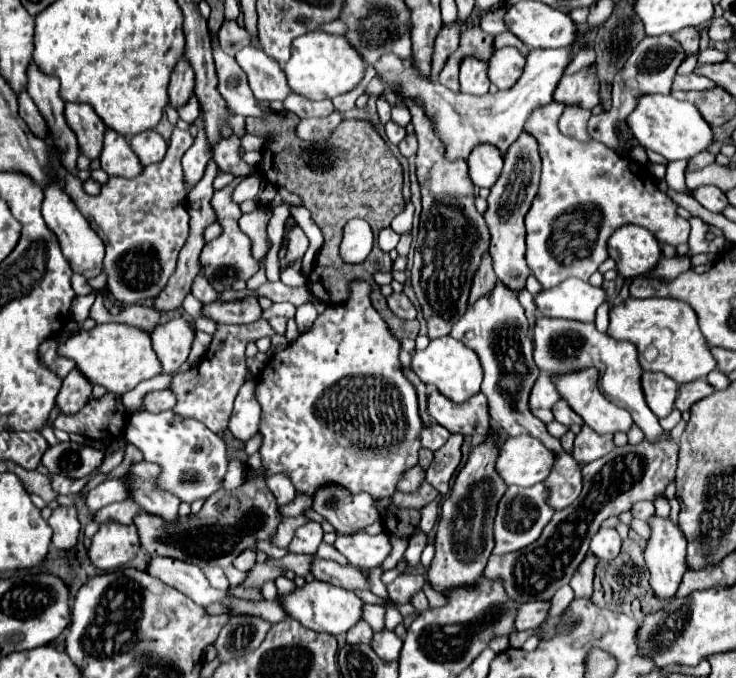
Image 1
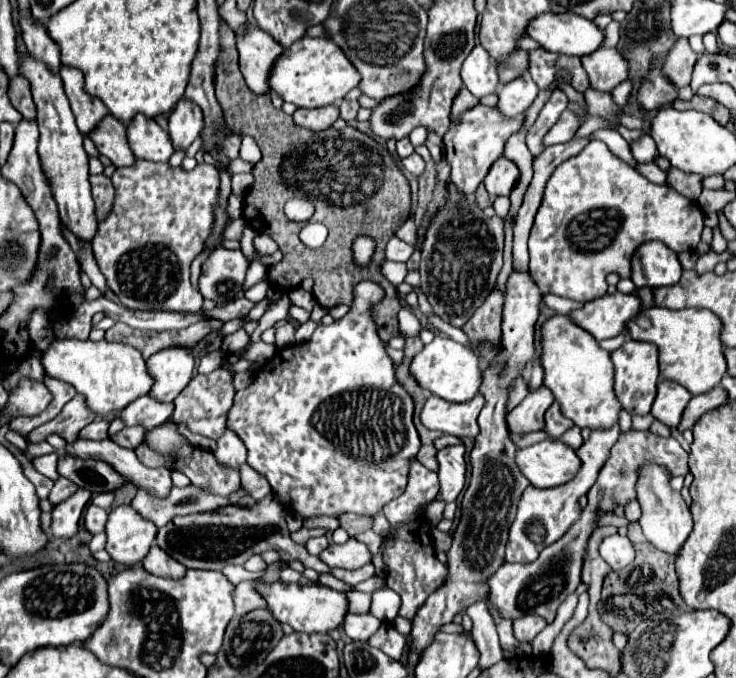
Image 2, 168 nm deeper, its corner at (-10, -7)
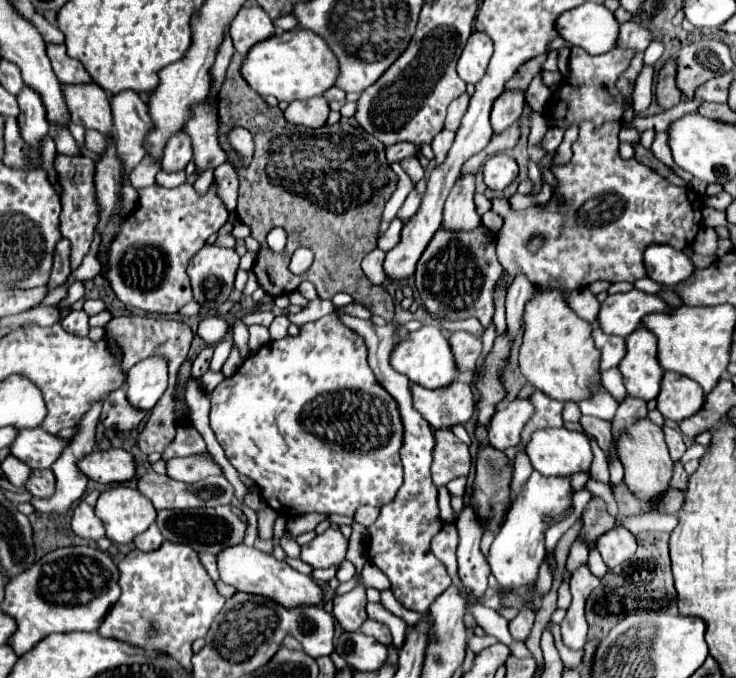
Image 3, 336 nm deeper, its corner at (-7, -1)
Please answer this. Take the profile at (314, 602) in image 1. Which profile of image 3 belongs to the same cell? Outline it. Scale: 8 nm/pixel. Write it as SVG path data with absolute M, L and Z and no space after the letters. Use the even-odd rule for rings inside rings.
M245 544L229 546L229 550L223 550L223 554L217 554L217 570L221 582L237 588L239 592L259 594L265 598L271 598L273 602L279 602L285 608L295 606L315 606L321 602L321 588L313 582L311 576L305 576L297 570L293 570L289 564L279 562L271 554L265 554L257 548L249 548Z

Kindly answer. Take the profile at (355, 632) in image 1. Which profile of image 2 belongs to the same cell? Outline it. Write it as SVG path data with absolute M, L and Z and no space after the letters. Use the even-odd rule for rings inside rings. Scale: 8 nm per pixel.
M348 614L344 620L344 632L358 642L368 642L368 638L380 628L380 620L372 614Z

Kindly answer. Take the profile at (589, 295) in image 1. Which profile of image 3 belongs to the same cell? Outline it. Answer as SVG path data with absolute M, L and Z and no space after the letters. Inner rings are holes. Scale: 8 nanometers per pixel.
M631 290L627 294L609 296L601 304L599 326L605 334L617 334L627 338L631 332L635 332L641 326L647 314L653 312L669 314L671 310L673 308L663 298L639 290Z

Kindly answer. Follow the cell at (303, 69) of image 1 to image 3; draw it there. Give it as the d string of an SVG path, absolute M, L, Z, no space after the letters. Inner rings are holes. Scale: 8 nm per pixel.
M293 28L281 34L273 34L271 38L251 46L247 58L241 66L241 76L245 82L265 96L275 96L277 100L309 100L313 96L321 96L329 90L339 74L337 58L331 48L311 30Z

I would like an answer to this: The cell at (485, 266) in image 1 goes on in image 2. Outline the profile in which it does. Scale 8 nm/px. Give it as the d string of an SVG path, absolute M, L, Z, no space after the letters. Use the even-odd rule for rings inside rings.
M496 286L494 292L490 292L484 304L472 314L472 318L462 328L470 340L476 342L476 340L498 340L500 338L502 302L504 302L504 294Z

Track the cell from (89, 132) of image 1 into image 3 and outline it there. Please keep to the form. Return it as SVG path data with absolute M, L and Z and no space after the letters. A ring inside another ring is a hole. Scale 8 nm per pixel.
M47 44L47 56L51 58L51 66L55 70L55 76L63 84L85 84L91 82L91 76L83 68L83 64L75 58L71 58L65 52L63 44Z

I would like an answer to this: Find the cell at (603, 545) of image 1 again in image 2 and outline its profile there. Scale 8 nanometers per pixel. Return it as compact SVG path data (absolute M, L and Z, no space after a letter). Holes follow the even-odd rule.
M614 534L614 536L608 536L600 544L600 556L612 566L612 570L620 570L620 568L632 564L634 548L626 536Z

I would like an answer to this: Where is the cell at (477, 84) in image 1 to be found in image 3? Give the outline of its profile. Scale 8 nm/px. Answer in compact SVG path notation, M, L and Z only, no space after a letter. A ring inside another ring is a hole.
M473 32L457 62L457 74L461 76L461 80L465 80L467 84L477 84L487 70L491 54L493 54L491 38L483 32Z

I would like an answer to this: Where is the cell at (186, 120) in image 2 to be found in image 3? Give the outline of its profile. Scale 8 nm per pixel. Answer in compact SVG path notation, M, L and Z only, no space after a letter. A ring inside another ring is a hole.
M187 132L175 134L173 138L169 138L169 142L165 146L161 168L165 172L181 172L189 164L191 156L193 156L193 152L191 152L191 140L189 140Z

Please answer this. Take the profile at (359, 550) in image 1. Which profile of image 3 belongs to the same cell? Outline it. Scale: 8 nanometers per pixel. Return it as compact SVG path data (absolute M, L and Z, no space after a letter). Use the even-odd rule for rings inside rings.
M329 528L315 536L309 544L301 546L301 560L315 568L327 568L341 564L347 554L347 540L337 528Z

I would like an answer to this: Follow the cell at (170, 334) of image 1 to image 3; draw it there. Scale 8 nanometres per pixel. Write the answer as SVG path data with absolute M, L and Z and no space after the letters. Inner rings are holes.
M159 356L135 364L127 372L127 400L139 410L151 410L167 390L167 362Z

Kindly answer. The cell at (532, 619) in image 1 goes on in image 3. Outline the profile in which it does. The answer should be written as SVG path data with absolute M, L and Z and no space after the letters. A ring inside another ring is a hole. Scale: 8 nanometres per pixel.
M523 608L519 610L519 614L509 622L509 632L515 640L519 642L525 642L531 628L533 628L533 622L535 622L535 612L529 610L529 608Z

